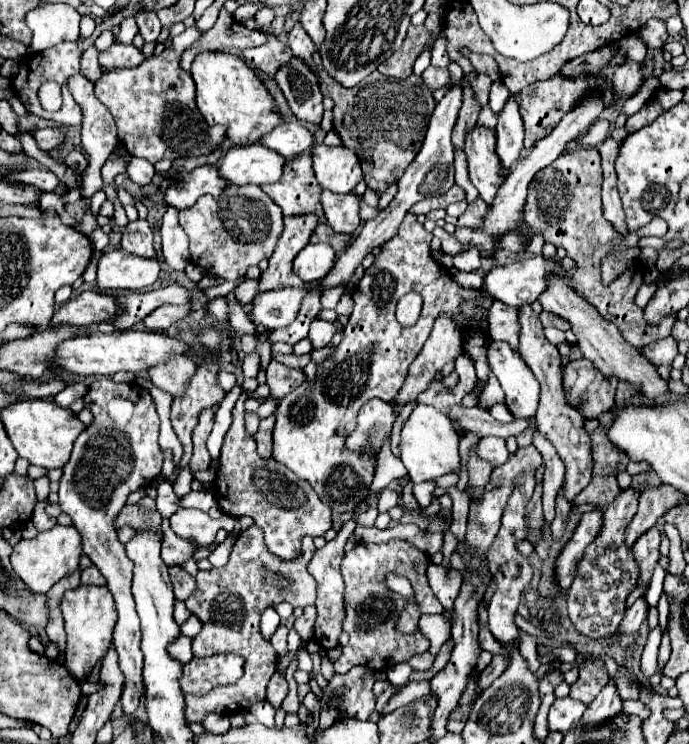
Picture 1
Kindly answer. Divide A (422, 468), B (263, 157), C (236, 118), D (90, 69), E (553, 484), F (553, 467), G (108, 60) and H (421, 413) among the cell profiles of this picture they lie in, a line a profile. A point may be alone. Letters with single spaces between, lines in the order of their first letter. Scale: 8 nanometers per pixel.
A H
B
C
D
E F
G

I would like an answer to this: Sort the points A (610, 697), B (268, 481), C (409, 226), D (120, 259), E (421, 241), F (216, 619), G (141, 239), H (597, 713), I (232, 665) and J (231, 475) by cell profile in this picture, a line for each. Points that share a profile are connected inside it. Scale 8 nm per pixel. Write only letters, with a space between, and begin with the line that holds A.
A H
B J
C E
D
F
G
I

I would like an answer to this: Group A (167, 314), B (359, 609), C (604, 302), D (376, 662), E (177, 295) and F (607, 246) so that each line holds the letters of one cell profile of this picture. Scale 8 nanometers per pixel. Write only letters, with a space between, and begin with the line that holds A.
A
B D
C F
E

